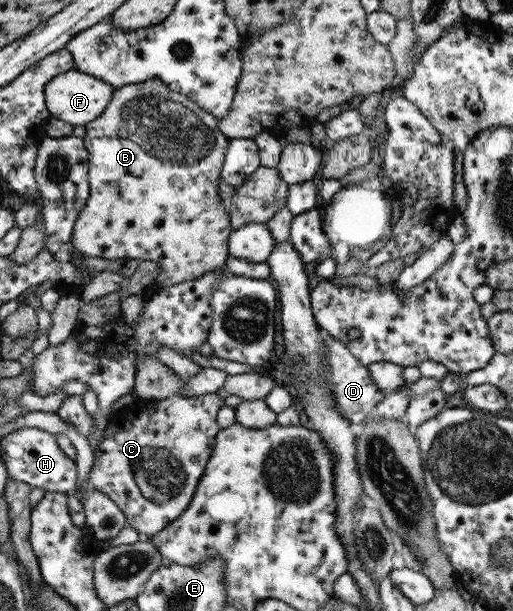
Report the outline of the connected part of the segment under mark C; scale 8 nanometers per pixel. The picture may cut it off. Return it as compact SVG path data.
M195 393L192 397L176 395L158 402L137 402L124 420L110 419L100 446L93 452L88 483L106 493L118 505L126 515L127 525L135 528L140 536L156 536L185 514L208 464L208 456L213 452L218 434L218 406L224 406L218 393Z

